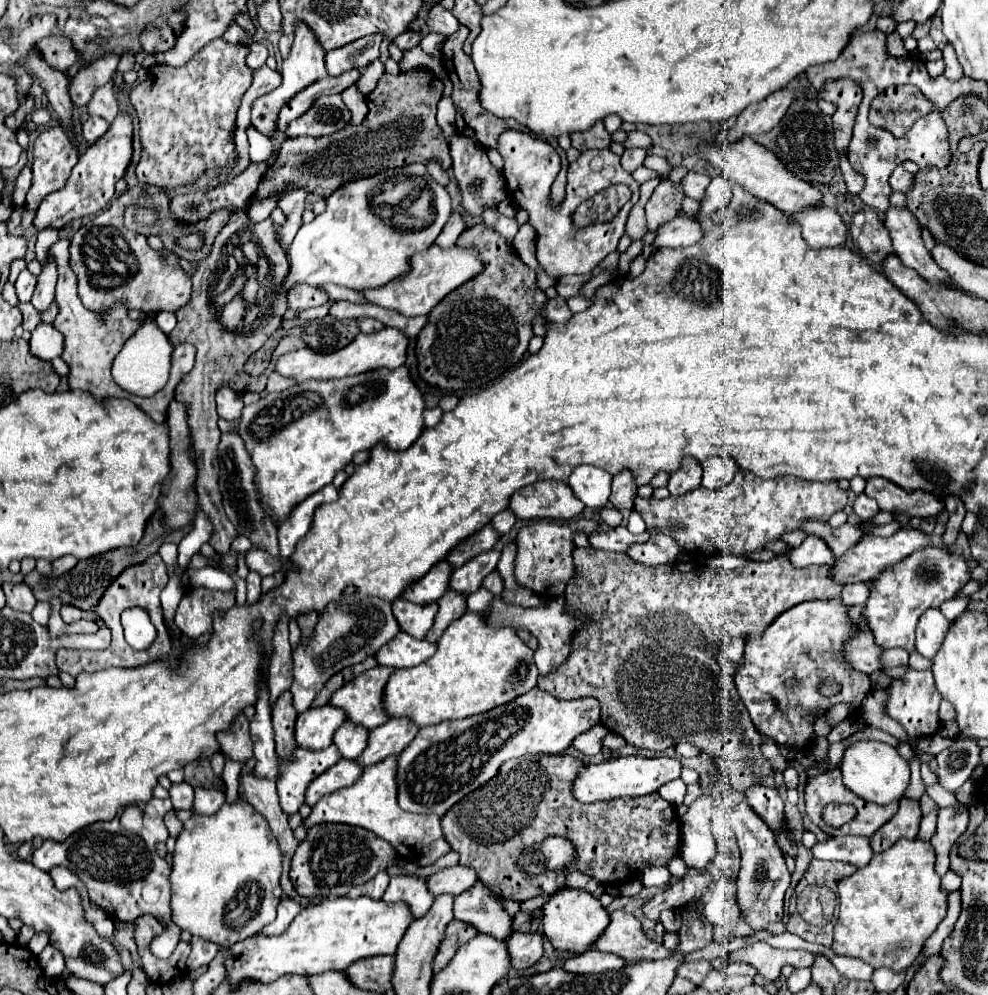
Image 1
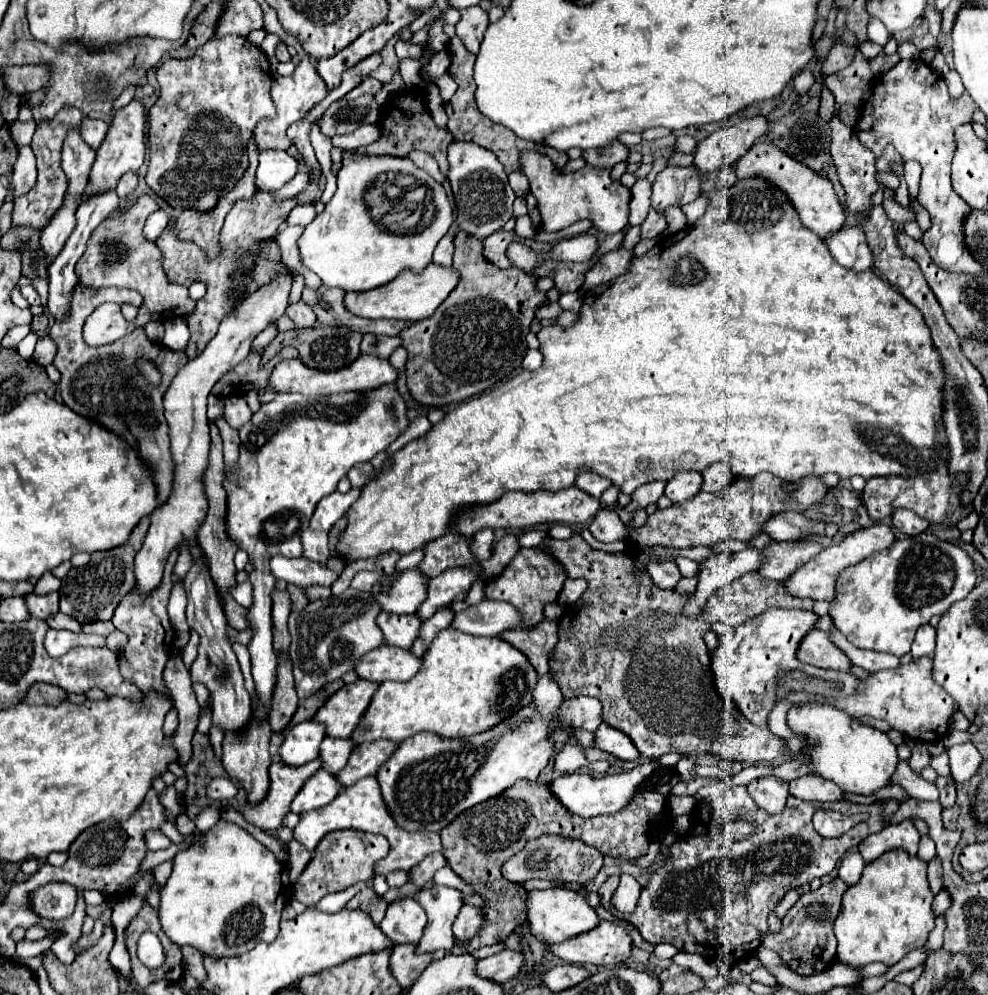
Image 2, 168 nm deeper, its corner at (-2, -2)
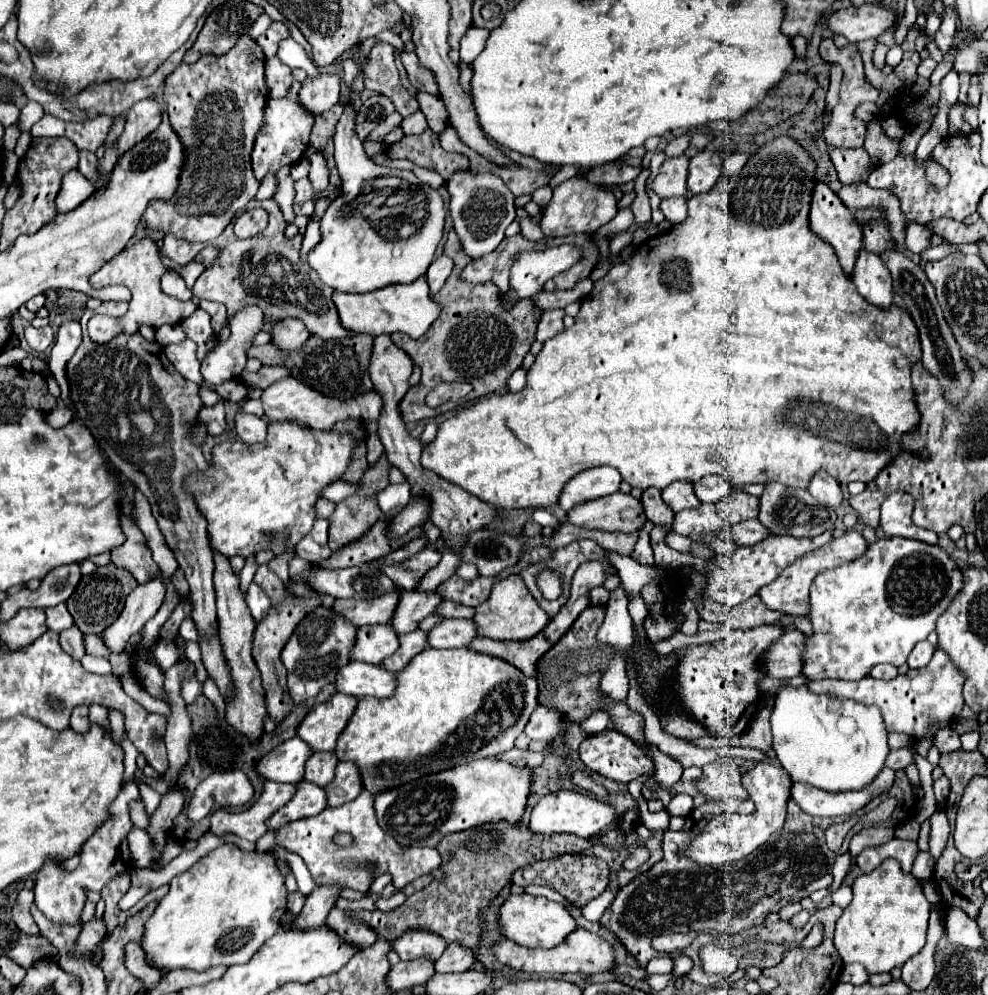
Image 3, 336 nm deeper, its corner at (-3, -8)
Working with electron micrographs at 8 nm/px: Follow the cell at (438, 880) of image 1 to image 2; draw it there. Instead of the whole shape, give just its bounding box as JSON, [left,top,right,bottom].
[416,886,462,952]

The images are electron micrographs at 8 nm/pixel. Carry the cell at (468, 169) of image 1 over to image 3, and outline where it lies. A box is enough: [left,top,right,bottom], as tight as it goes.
[449,172,515,260]

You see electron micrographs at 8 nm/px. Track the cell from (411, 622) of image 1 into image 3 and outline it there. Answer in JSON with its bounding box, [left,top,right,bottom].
[349,624,399,664]

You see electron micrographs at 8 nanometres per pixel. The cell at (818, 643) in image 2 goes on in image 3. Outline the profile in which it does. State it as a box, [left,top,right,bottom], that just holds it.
[761,628,805,680]

